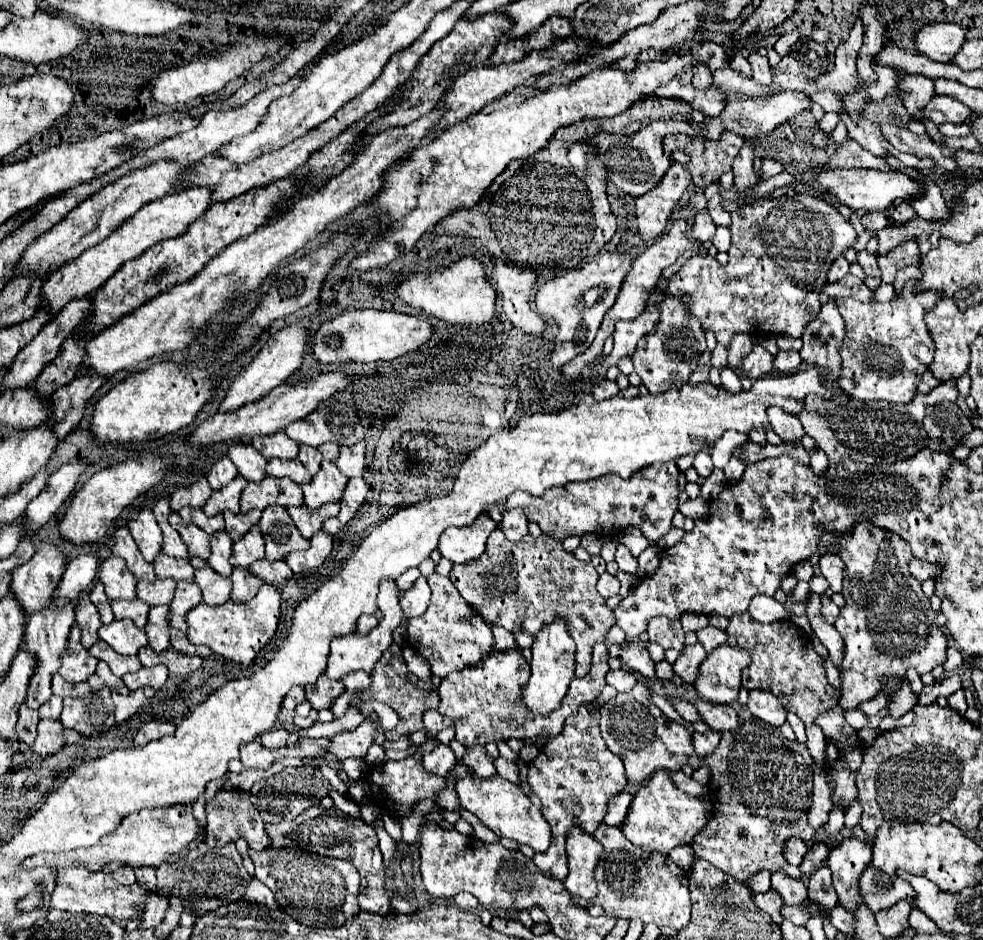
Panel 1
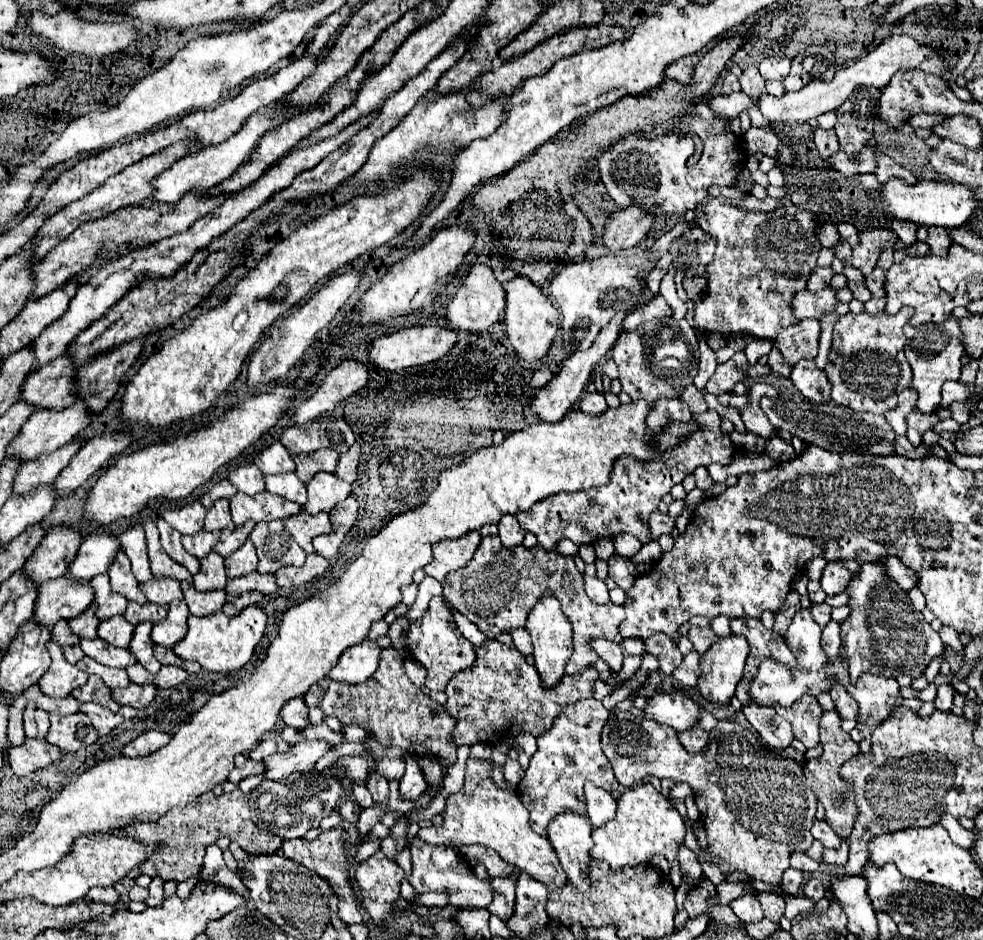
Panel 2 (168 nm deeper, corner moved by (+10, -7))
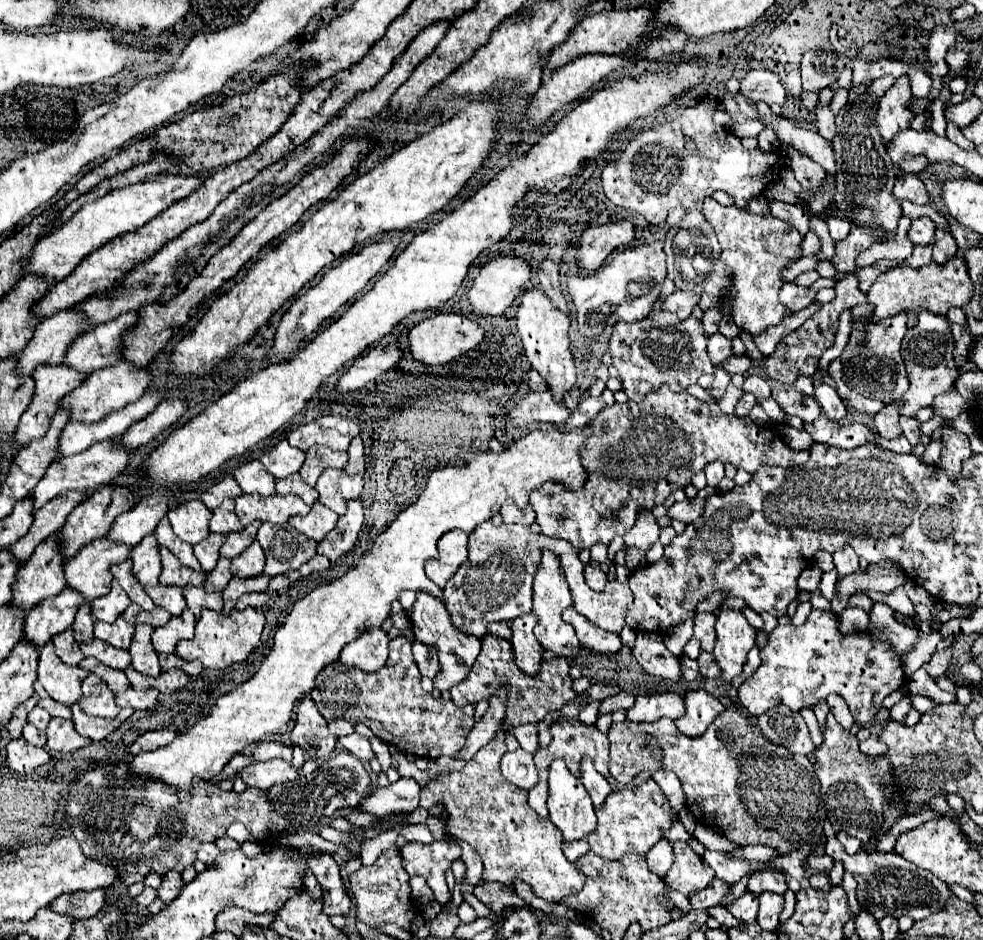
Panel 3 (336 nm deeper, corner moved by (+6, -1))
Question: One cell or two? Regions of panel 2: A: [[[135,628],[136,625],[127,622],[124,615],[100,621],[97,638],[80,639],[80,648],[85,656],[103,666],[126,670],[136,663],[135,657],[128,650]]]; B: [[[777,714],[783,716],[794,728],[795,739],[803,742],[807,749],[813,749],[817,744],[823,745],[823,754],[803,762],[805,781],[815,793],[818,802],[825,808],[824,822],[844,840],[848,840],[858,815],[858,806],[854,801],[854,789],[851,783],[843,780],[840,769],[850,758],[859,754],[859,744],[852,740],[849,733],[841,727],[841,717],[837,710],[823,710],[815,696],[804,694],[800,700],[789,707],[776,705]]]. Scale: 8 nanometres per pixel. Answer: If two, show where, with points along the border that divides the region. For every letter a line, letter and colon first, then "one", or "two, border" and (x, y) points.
A: two, border (97, 638), (99, 637), (118, 647), (127, 648)
B: two, border (824, 711), (818, 719), (820, 742)

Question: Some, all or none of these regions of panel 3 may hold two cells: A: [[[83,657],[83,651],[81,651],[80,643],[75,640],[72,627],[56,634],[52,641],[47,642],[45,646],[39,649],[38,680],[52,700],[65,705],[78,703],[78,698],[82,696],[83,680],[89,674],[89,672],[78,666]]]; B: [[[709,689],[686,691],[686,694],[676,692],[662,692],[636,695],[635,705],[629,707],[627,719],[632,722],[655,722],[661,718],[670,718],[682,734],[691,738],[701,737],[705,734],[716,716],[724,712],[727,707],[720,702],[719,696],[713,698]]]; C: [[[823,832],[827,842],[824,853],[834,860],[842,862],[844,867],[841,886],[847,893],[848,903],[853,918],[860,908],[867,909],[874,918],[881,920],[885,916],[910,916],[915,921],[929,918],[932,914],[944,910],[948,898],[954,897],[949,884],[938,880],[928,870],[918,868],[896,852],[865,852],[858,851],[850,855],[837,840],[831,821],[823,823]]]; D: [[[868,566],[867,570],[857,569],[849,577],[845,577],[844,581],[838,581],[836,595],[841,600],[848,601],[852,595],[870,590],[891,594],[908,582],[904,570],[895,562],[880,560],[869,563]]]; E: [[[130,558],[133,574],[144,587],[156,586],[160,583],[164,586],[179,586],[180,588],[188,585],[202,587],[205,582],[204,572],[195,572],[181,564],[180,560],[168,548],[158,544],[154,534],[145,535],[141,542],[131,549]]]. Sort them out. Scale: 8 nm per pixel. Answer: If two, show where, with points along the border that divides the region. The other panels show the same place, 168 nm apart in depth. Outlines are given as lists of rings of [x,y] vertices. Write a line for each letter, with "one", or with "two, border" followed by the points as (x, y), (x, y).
A: two, border (52, 641), (55, 652), (64, 661), (77, 665)
B: two, border (684, 695), (685, 712), (673, 720)
C: two, border (844, 871), (848, 871), (855, 878), (857, 884), (855, 894), (860, 907)
D: one
E: two, border (160, 546), (158, 548), (161, 565), (158, 575), (159, 583)

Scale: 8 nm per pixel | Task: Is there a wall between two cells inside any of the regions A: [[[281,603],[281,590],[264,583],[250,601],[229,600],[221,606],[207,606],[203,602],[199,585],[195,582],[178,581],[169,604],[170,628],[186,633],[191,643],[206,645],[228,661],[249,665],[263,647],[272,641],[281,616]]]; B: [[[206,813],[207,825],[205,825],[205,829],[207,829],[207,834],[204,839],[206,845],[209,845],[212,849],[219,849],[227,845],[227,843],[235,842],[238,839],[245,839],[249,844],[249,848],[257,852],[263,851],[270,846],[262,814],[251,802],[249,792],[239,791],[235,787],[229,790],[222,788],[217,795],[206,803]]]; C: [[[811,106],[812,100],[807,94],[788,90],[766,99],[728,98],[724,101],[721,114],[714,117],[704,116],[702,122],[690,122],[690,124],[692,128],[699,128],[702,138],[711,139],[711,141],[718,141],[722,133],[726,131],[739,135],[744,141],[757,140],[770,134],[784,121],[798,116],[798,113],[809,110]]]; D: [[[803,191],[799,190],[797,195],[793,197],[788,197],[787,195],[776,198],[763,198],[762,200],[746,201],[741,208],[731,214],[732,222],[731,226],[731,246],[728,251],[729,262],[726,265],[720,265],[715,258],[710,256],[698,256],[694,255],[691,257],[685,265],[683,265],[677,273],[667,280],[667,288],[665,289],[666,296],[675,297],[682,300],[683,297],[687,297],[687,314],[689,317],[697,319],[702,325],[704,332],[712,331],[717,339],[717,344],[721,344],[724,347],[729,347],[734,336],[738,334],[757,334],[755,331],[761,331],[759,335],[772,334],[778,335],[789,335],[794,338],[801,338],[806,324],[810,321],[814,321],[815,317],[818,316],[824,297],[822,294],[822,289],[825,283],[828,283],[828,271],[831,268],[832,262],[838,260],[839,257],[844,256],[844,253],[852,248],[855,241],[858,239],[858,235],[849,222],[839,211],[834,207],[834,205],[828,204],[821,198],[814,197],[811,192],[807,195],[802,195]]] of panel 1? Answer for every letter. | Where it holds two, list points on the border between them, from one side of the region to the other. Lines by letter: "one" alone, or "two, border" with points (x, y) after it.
A: two, border (202, 602), (199, 602), (184, 616), (187, 626), (186, 632)
B: one
C: one
D: one

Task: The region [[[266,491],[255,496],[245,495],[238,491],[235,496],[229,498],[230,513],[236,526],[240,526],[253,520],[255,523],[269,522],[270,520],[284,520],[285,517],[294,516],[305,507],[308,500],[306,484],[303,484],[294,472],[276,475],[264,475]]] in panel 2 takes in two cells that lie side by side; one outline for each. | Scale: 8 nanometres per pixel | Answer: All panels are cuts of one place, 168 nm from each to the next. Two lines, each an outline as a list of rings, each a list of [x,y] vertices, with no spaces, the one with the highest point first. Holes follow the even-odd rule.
[[[294,472],[276,475],[264,475],[265,489],[271,494],[283,496],[287,500],[297,502],[302,508],[308,500],[306,484],[303,484]]]
[[[238,491],[229,498],[230,513],[236,526],[253,520],[255,523],[269,522],[270,520],[284,520],[301,512],[301,505],[271,494],[269,491],[260,492],[255,496],[245,495]]]

